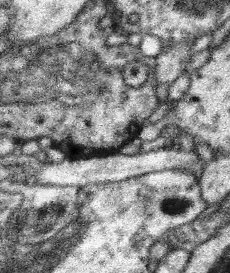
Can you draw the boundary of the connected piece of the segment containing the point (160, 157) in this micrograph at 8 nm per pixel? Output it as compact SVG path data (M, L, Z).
M167 145L158 150L152 150L143 154L128 154L112 153L109 155L95 155L94 157L80 157L76 159L66 158L62 162L52 162L41 168L25 169L23 174L30 176L34 175L36 183L42 185L54 186L76 186L82 189L88 185L122 182L133 177L143 176L150 172L180 169L189 171L194 174L199 180L203 176L205 164L200 160L200 156L196 152L184 152L176 146Z

